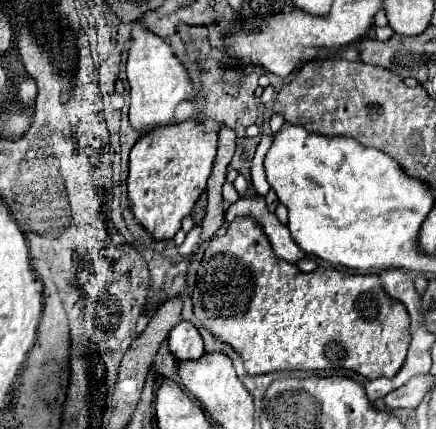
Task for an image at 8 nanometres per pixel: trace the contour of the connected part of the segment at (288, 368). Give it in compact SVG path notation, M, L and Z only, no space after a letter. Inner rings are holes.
M235 218L225 236L213 238L207 244L193 290L193 314L205 330L241 356L251 376L347 368L369 380L393 378L403 366L409 346L409 314L399 300L383 290L379 274L349 274L323 266L305 274L295 264L281 262L273 254L269 240L251 218Z

